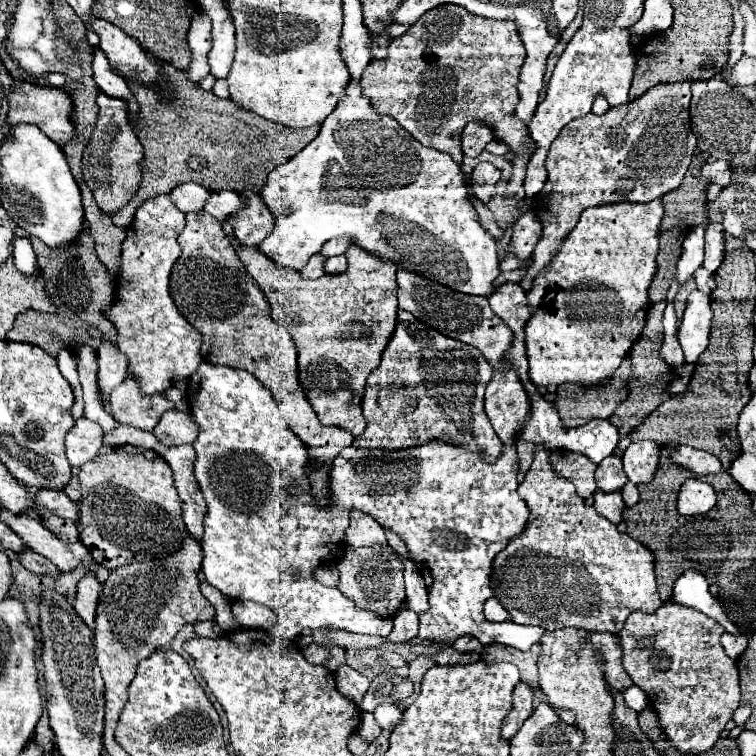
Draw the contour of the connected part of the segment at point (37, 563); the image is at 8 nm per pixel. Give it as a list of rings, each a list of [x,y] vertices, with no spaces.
[[[24,547],[24,549],[18,553],[18,561],[20,561],[26,569],[30,569],[30,571],[34,571],[34,573],[48,573],[48,575],[58,575],[58,573],[60,573],[54,563],[50,563],[46,557],[42,557],[40,553],[36,553],[36,551],[30,549],[30,547]]]

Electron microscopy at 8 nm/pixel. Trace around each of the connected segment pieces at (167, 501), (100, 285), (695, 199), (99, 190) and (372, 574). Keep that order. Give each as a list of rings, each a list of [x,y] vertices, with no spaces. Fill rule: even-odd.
[[[132,445],[116,447],[114,453],[84,463],[78,479],[82,485],[80,541],[98,565],[112,571],[132,561],[166,557],[182,547],[186,525],[182,525],[180,499],[170,465],[156,451]]]
[[[82,231],[82,237],[78,237],[78,245],[74,245],[74,249],[50,249],[36,237],[32,237],[32,245],[38,253],[42,277],[46,277],[46,295],[56,305],[56,313],[38,313],[34,309],[20,313],[6,339],[38,345],[52,357],[58,357],[62,349],[76,355],[82,345],[90,345],[96,351],[102,341],[116,343],[116,327],[106,317],[106,311],[112,305],[114,287],[106,267],[96,257],[90,233]],[[92,327],[100,331],[100,337],[92,337],[88,333]]]
[[[704,155],[694,157],[690,163],[690,173],[687,174],[678,191],[666,193],[662,197],[662,207],[664,207],[664,217],[660,223],[660,231],[668,231],[674,227],[688,229],[694,227],[696,223],[702,223],[702,217],[706,217],[706,187],[708,183],[698,181],[700,167],[706,163]]]
[[[100,93],[98,107],[100,107],[98,121],[94,125],[92,139],[84,149],[84,157],[82,157],[82,179],[94,193],[94,199],[102,209],[102,213],[114,217],[122,209],[122,205],[126,205],[136,195],[140,187],[144,147],[130,129],[126,101]]]
[[[362,547],[362,549],[348,549],[342,559],[336,563],[340,571],[338,589],[356,603],[358,609],[372,611],[384,619],[396,617],[398,609],[402,609],[406,601],[404,593],[404,579],[402,579],[402,563],[396,559],[394,553],[382,547]]]

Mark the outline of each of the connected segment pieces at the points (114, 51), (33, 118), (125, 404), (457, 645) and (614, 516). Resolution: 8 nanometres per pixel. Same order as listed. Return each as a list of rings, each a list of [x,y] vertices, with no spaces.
[[[88,17],[88,23],[100,37],[98,47],[104,51],[110,61],[110,67],[118,75],[122,75],[124,79],[136,79],[152,85],[160,81],[158,63],[144,49],[140,49],[140,45],[132,37],[98,17]]]
[[[14,81],[8,101],[10,101],[10,111],[6,117],[8,129],[14,129],[14,125],[18,125],[18,123],[34,123],[42,131],[46,131],[46,135],[52,141],[56,141],[60,147],[64,147],[66,143],[70,143],[74,139],[74,135],[76,135],[76,125],[72,123],[74,103],[72,103],[72,97],[68,91],[50,87],[50,85],[32,83],[32,81]]]
[[[130,377],[122,385],[118,385],[118,389],[114,389],[114,393],[110,395],[110,403],[112,415],[118,423],[142,431],[152,431],[162,413],[170,409],[160,393],[158,397],[142,397],[142,393],[138,393],[138,385],[134,385]]]
[[[465,635],[458,638],[454,642],[453,647],[461,653],[476,653],[476,655],[482,655],[482,653],[484,653],[482,643],[480,643],[476,637],[472,637],[471,635]]]
[[[596,489],[594,493],[594,509],[596,513],[600,513],[602,517],[606,517],[612,523],[620,523],[622,521],[622,509],[624,509],[624,501],[620,497],[618,491],[614,493],[604,493],[600,489]]]

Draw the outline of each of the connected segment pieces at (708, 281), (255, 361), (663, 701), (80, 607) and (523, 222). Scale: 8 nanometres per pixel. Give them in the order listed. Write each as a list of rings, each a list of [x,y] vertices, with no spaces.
[[[703,267],[698,268],[694,272],[693,277],[695,279],[696,287],[699,291],[710,296],[716,289],[713,274]]]
[[[190,211],[186,213],[186,225],[178,235],[178,243],[182,255],[172,267],[170,293],[184,319],[202,335],[202,359],[214,365],[244,369],[270,389],[288,427],[310,447],[312,481],[316,483],[314,491],[316,497],[326,503],[328,461],[334,459],[342,447],[352,445],[354,437],[344,429],[322,425],[306,397],[302,397],[302,387],[296,375],[294,341],[290,333],[272,319],[264,291],[248,275],[244,263],[230,245],[222,223],[206,211]]]
[[[664,603],[654,613],[634,611],[626,619],[622,631],[618,633],[622,643],[622,665],[630,679],[648,695],[650,705],[658,715],[658,723],[666,733],[666,739],[680,753],[704,753],[710,749],[724,725],[732,719],[736,705],[740,703],[738,687],[738,667],[730,659],[720,643],[724,627],[712,617],[676,603]]]
[[[88,569],[86,575],[82,577],[82,581],[78,581],[74,609],[76,609],[76,613],[86,621],[86,625],[88,625],[90,629],[94,629],[94,609],[96,609],[98,593],[100,593],[100,591],[102,591],[100,581],[94,577],[94,571]]]
[[[532,211],[520,215],[520,219],[512,225],[512,239],[510,239],[510,251],[516,259],[526,259],[532,255],[534,245],[538,243],[538,233],[540,233],[538,219],[534,217]]]

